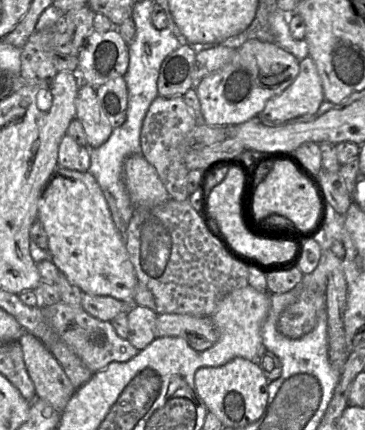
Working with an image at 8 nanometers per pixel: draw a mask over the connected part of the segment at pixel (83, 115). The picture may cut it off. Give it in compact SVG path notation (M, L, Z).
M83 83L76 97L76 118L81 122L91 149L103 145L111 136L113 129L102 113L97 96L97 88Z

